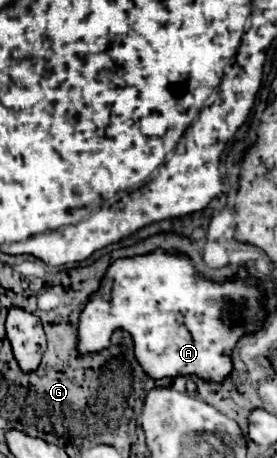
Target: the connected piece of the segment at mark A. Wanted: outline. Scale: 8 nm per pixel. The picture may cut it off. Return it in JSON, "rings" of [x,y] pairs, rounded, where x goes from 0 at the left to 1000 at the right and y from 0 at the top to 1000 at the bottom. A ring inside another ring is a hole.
{"rings":[[[556,544],[527,557],[419,566],[390,579],[354,635],[339,635],[318,648],[303,675],[289,679],[274,766],[289,775],[361,771],[404,753],[397,749],[404,727],[440,718],[440,723],[469,727],[469,736],[484,745],[484,779],[491,779],[491,788],[505,788],[520,814],[534,814],[534,823],[592,828],[592,823],[621,823],[621,819],[708,819],[736,832],[794,836],[794,832],[823,828],[838,814],[830,775],[838,775],[845,753],[881,736],[874,718],[895,710],[895,697],[910,692],[910,683],[939,679],[931,644],[910,635],[910,627],[924,618],[931,618],[931,609],[903,605],[888,583],[866,583],[838,609],[823,609],[809,618],[780,618],[780,614],[722,600],[700,583],[700,570],[671,552],[643,552],[643,548]],[[816,662],[830,662],[830,697],[838,692],[866,692],[866,697],[838,697],[830,705],[809,701]]]}

